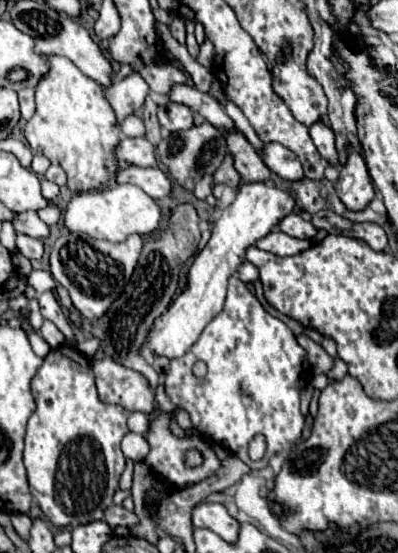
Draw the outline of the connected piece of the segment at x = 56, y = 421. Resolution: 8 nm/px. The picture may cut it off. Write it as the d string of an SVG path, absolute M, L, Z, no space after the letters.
M61 345L51 349L43 359L43 365L31 381L31 393L35 399L35 411L29 417L23 461L29 477L29 487L37 499L43 515L55 527L75 527L75 523L89 523L103 519L103 511L113 505L119 475L125 467L125 455L121 453L121 439L129 433L129 411L121 405L105 405L97 397L93 383L93 371L89 359L75 347Z

